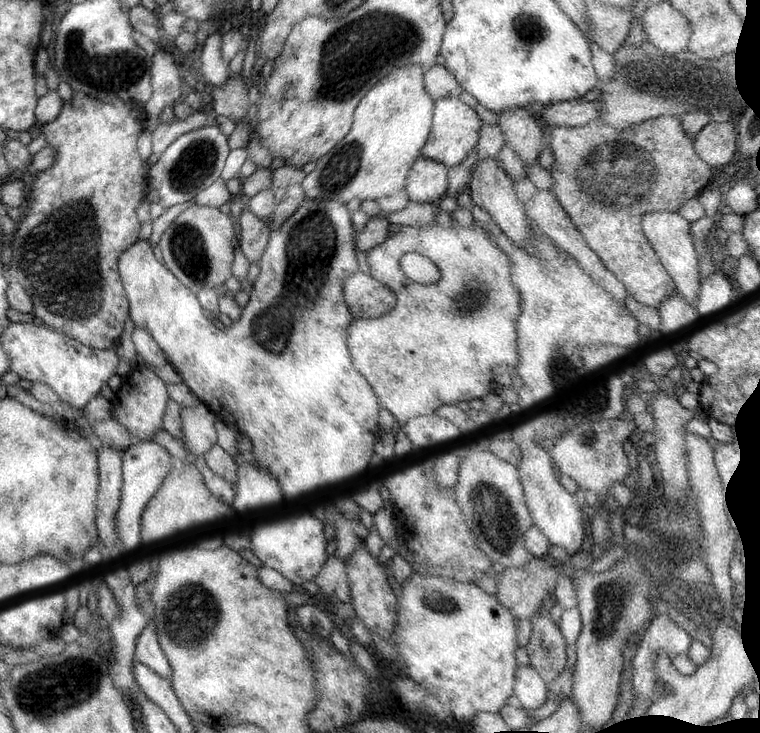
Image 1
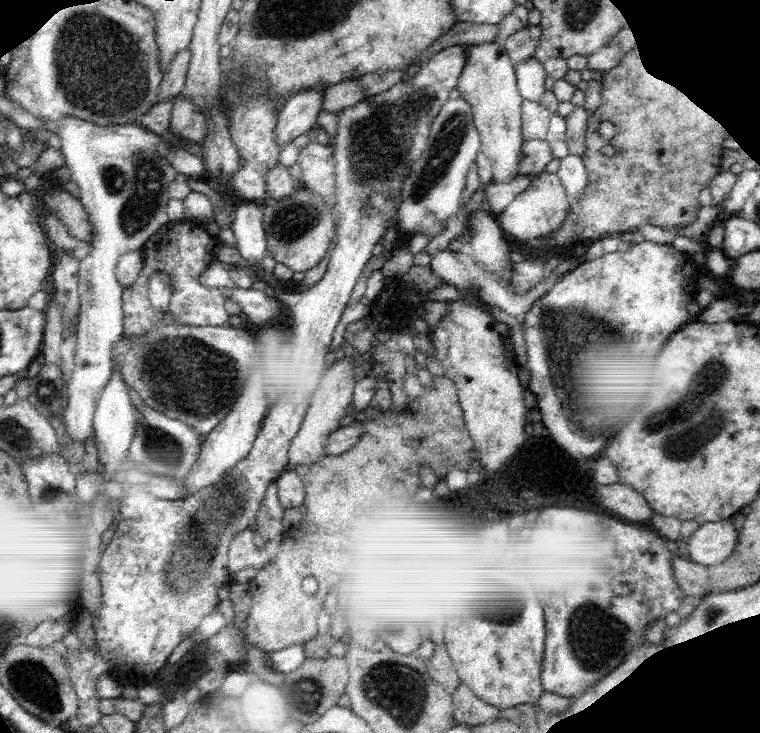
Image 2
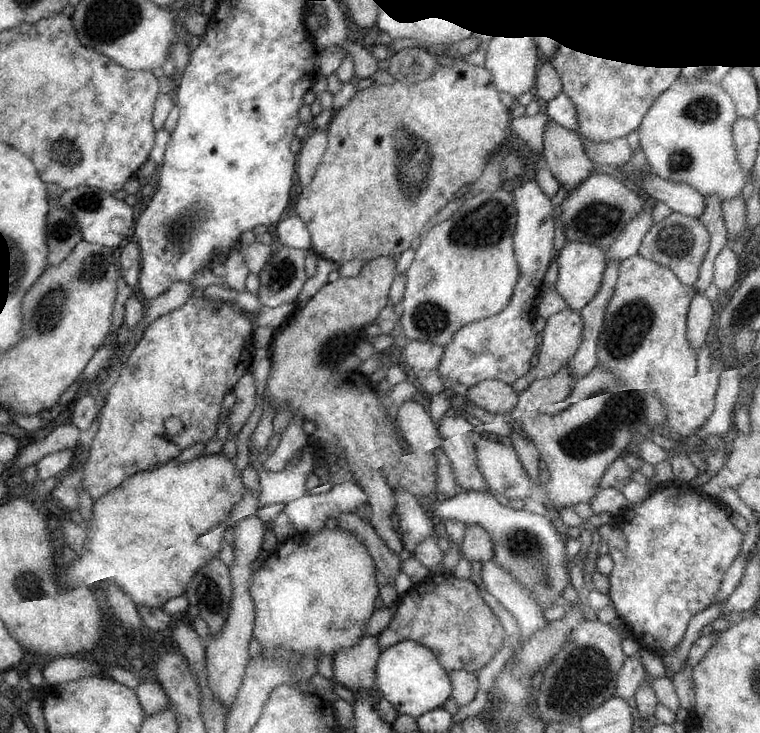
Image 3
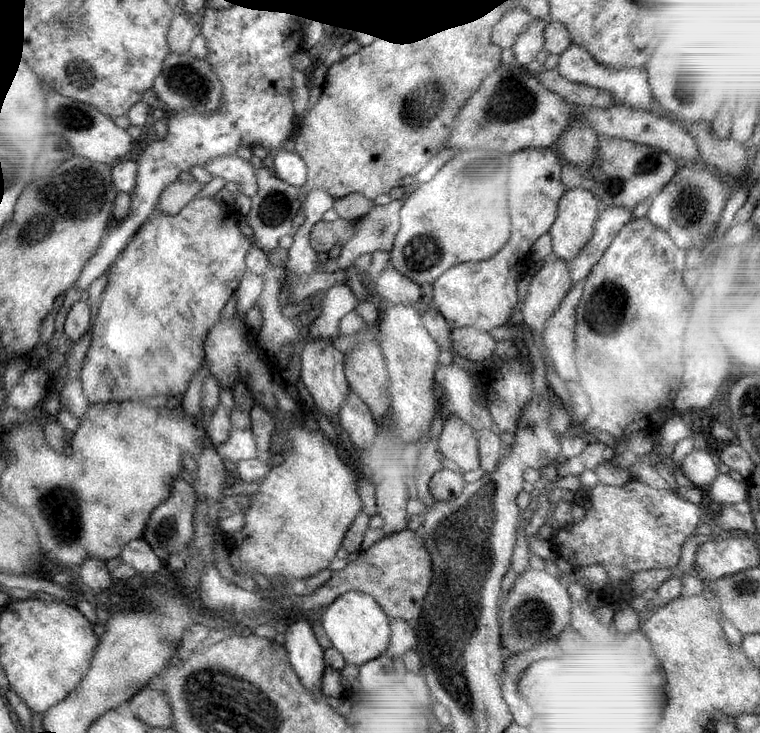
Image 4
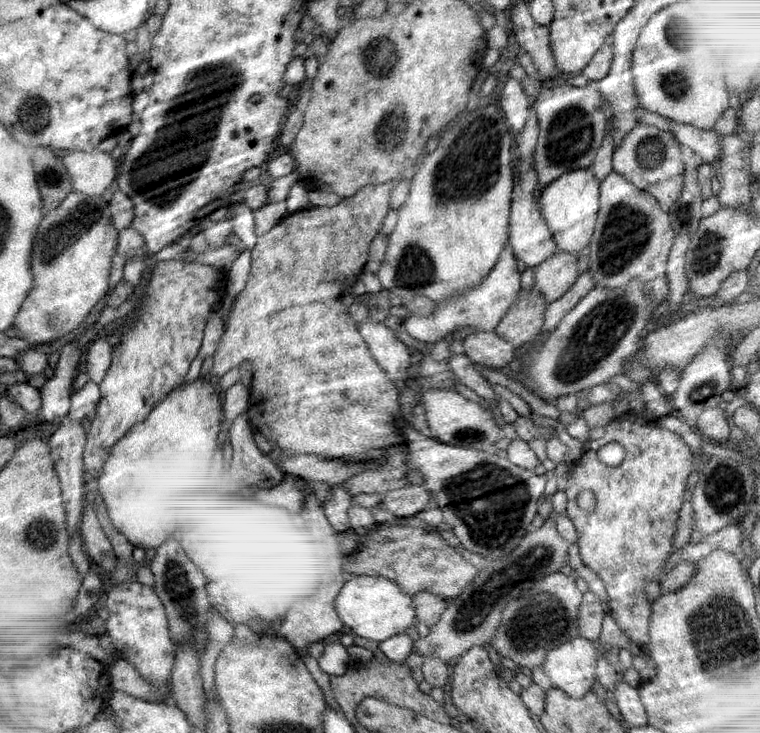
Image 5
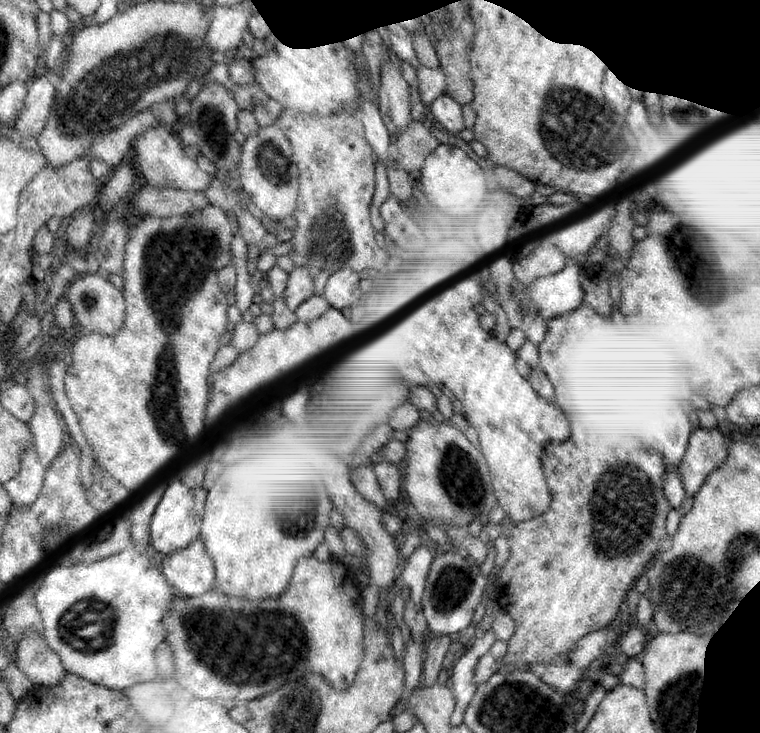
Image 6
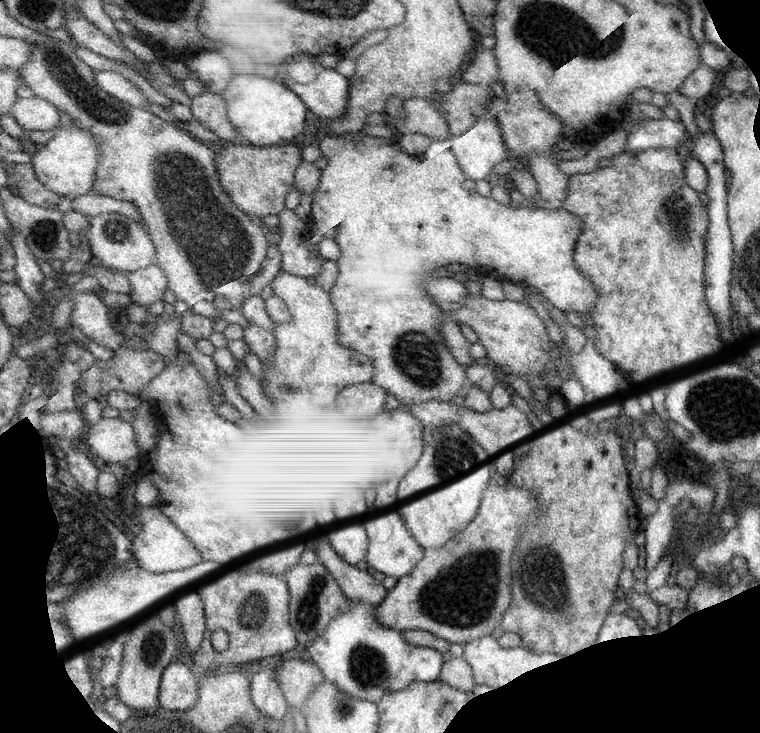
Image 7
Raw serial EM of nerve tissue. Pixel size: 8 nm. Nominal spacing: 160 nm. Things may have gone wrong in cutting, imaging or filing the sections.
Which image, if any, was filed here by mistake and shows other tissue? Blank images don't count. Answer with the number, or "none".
2

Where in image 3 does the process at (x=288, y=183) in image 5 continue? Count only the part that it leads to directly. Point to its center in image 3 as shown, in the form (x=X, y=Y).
(x=281, y=282)

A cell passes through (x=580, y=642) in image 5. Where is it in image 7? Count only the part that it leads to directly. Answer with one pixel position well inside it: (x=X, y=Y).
(x=67, y=164)

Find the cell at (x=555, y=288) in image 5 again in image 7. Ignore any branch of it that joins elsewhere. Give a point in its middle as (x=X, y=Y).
(x=349, y=504)

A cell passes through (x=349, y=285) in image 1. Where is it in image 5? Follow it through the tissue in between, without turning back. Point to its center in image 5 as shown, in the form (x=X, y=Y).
(x=485, y=348)

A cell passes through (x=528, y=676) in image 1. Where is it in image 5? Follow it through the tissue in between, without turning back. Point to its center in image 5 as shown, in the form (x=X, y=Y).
(x=480, y=695)

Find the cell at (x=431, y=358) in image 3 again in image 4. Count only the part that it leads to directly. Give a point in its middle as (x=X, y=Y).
(x=397, y=288)

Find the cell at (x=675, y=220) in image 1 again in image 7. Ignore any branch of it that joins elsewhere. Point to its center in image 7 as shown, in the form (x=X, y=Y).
(x=188, y=605)

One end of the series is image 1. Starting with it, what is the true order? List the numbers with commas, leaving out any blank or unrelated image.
1, 6, 7, 4, 3, 5

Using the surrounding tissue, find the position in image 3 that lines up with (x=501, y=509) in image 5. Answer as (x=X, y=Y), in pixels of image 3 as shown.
(x=536, y=568)

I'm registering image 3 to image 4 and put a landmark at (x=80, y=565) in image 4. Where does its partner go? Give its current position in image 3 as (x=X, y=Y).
(x=129, y=624)

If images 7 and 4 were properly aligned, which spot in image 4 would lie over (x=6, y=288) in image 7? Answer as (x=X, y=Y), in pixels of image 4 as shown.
(x=669, y=626)

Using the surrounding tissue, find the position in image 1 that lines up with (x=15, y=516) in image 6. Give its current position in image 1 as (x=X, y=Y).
(x=666, y=182)

